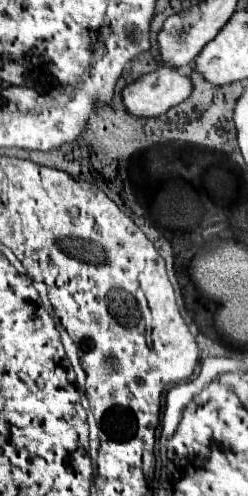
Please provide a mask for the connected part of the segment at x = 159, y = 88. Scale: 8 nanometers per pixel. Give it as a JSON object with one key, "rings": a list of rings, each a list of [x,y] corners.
{"rings":[[[159,66],[123,90],[125,106],[135,116],[161,116],[193,92],[187,74],[173,66]]]}

